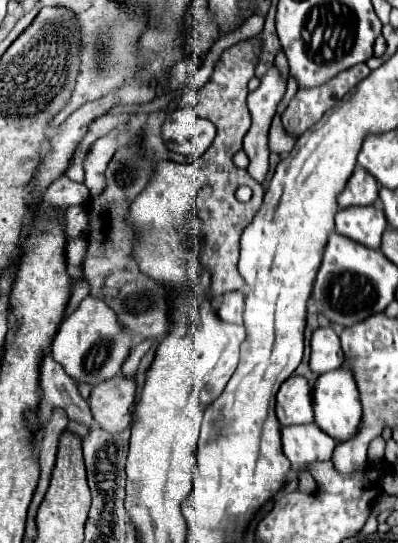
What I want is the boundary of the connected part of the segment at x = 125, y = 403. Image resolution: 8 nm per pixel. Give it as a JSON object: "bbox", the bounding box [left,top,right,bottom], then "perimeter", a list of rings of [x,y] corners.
{"bbox":[89,375,135,433],"perimeter":[[[115,375],[113,379],[99,381],[93,385],[89,395],[89,407],[93,419],[105,431],[119,433],[131,423],[131,407],[135,401],[135,379],[125,375]]]}

